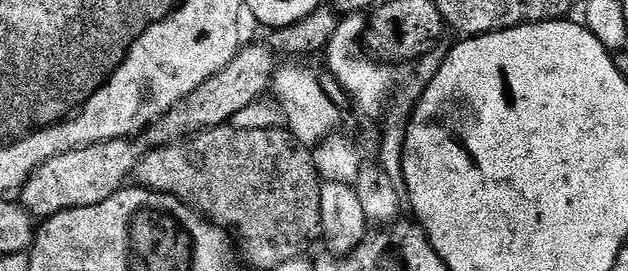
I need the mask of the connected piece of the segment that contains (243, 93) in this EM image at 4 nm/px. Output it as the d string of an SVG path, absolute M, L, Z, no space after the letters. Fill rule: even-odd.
M266 43L240 47L234 60L230 60L221 71L213 74L193 94L189 94L179 105L160 116L141 138L106 140L100 144L90 144L72 152L49 158L24 182L18 193L18 203L35 218L56 216L65 210L97 206L105 202L132 179L135 167L143 159L148 149L174 144L197 132L208 128L219 128L232 123L250 104L255 104L263 95L268 95L277 71L276 53Z

